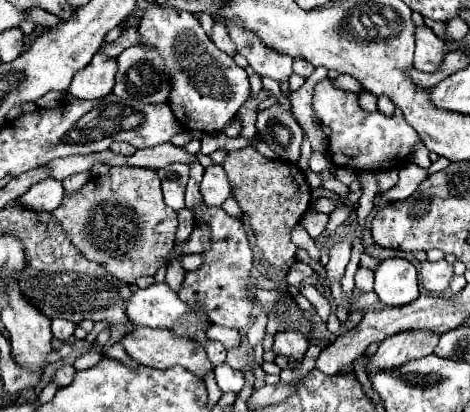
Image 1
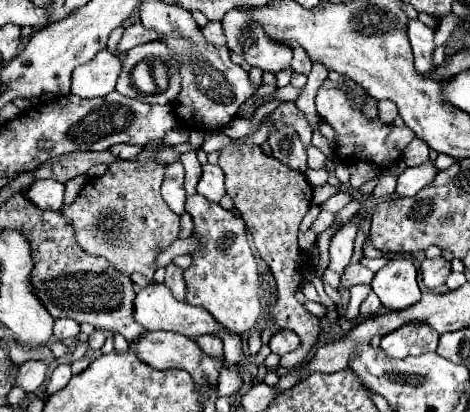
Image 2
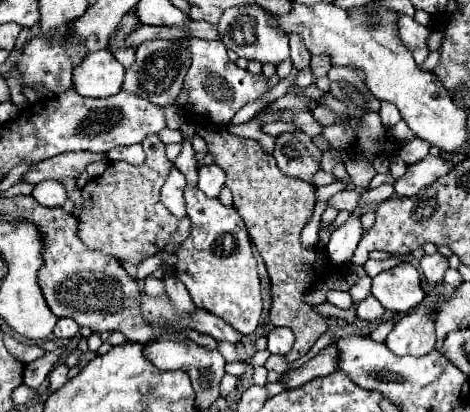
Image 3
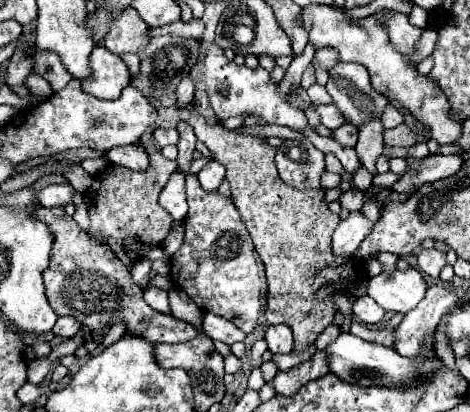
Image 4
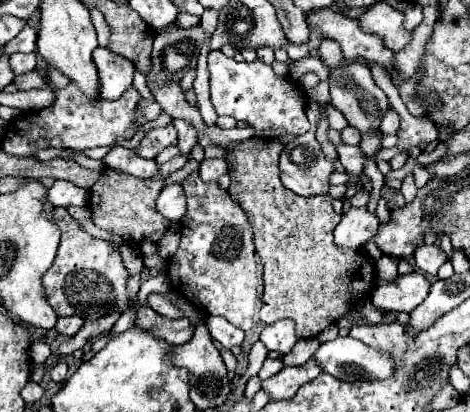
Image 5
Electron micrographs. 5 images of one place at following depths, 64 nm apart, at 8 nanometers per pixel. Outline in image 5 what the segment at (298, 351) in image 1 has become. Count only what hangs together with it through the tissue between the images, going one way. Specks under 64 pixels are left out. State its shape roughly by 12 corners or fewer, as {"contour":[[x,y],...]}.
{"contour":[[278,320],[262,330],[268,350],[288,354],[296,344],[292,320]]}

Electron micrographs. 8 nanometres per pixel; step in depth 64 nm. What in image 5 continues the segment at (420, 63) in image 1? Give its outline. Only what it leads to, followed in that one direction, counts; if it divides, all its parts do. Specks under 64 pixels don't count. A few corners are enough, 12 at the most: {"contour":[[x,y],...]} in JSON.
{"contour":[[376,2],[358,18],[362,28],[382,36],[400,52],[412,40],[404,14]]}

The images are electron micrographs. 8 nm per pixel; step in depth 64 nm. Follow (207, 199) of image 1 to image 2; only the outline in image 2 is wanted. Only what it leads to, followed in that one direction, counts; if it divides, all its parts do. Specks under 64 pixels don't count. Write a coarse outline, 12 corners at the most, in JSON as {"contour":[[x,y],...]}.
{"contour":[[206,164],[198,194],[220,202],[226,194],[220,166]]}

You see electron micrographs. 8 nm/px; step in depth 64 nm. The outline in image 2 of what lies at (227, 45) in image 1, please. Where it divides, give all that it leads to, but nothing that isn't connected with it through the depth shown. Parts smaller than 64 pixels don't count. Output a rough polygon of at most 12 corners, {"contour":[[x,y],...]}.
{"contour":[[210,22],[202,32],[214,46],[226,44],[220,22]]}

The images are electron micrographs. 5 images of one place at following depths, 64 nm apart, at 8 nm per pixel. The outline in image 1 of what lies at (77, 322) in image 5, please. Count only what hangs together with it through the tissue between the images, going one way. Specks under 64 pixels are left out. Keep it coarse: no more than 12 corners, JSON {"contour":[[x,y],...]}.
{"contour":[[52,320],[52,334],[62,342],[70,340],[76,324]]}

